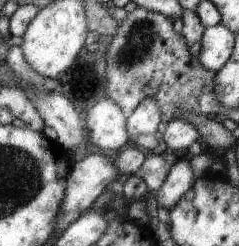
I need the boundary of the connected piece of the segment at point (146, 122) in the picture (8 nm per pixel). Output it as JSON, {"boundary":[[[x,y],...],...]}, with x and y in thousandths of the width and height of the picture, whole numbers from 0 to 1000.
{"boundary":[[[611,394],[586,411],[561,455],[531,472],[527,533],[544,573],[561,573],[577,549],[649,545],[669,492],[678,492],[678,459],[653,402]]]}

